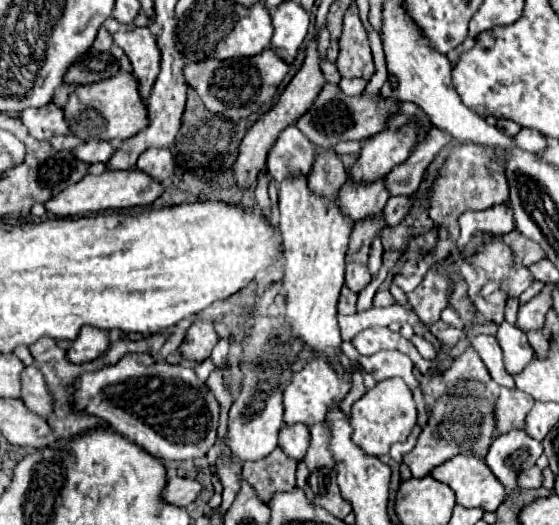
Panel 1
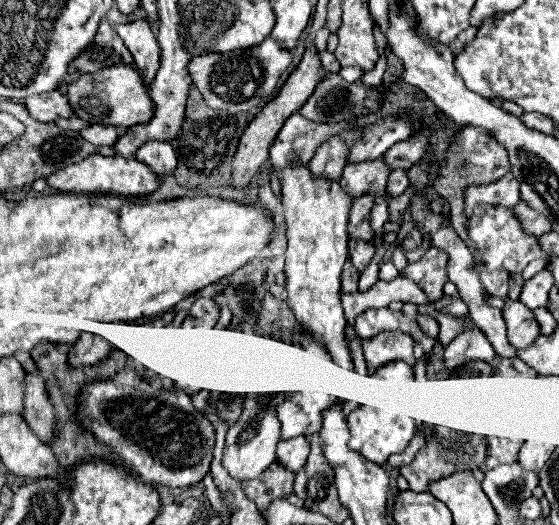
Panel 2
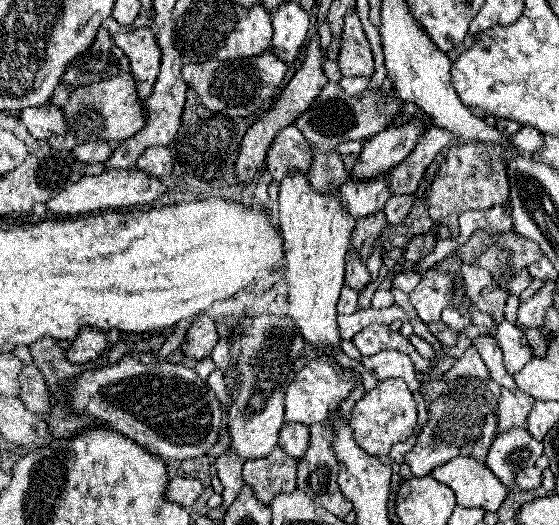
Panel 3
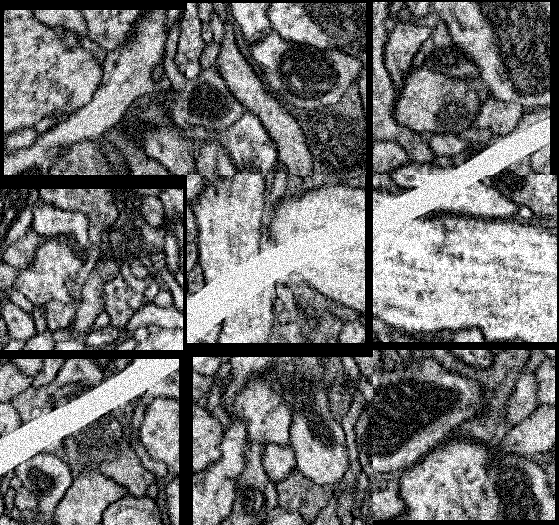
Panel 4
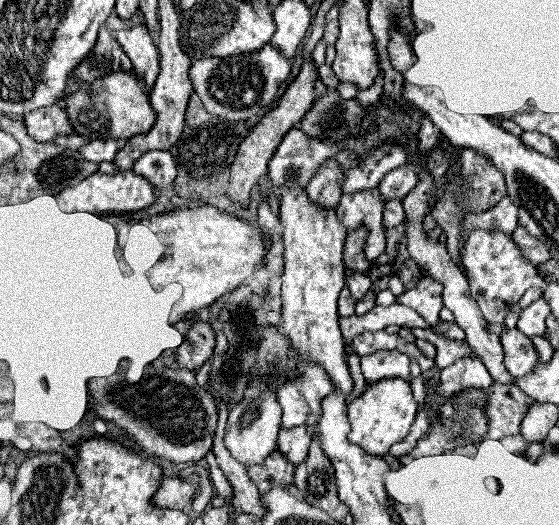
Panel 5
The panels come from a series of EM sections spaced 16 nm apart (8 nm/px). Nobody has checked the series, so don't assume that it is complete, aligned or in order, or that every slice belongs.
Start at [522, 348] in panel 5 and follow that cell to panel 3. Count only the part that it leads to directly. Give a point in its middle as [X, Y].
[510, 338]

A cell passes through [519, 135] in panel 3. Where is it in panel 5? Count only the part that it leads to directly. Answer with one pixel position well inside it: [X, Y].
[542, 144]

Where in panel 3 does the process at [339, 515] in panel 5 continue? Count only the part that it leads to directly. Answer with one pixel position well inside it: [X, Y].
[318, 473]

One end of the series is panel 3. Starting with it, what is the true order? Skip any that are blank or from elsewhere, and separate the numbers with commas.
3, 1, 4, 2, 5

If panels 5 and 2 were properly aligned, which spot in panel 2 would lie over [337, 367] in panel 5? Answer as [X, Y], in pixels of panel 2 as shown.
[339, 351]

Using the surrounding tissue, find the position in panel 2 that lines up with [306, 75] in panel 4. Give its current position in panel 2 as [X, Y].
[238, 79]

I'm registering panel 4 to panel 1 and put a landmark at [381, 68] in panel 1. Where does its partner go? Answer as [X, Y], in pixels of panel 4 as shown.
[169, 58]

